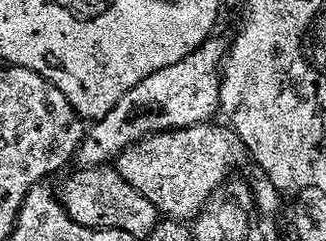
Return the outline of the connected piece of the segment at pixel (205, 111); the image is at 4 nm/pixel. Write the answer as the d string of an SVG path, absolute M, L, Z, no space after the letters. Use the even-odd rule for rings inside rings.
M209 36L201 46L194 48L194 52L182 56L182 60L178 60L175 64L166 64L166 68L158 68L158 72L150 72L146 80L138 80L138 84L127 90L118 100L118 104L114 104L114 108L106 112L106 116L95 119L85 129L84 138L74 155L75 161L81 167L102 166L111 163L117 154L148 134L186 128L199 122L212 122L220 110L220 71L226 53L226 42L216 37Z

